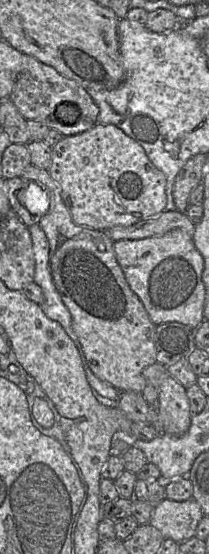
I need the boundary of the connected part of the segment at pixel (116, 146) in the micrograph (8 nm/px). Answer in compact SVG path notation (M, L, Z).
M97 122L80 134L64 136L52 147L52 162L48 172L60 188L72 220L82 227L99 231L127 227L165 211L165 175L150 162L144 149L137 142L113 124Z

